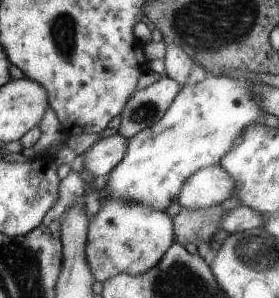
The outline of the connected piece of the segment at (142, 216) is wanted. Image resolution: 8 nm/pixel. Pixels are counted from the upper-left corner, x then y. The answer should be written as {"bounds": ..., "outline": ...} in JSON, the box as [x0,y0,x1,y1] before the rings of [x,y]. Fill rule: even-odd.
{"bounds":[85,196,173,282],"outline":[[[102,196],[98,212],[87,221],[85,259],[92,276],[102,282],[118,273],[139,275],[155,267],[172,243],[173,222],[164,211],[154,210],[138,201]]]}

